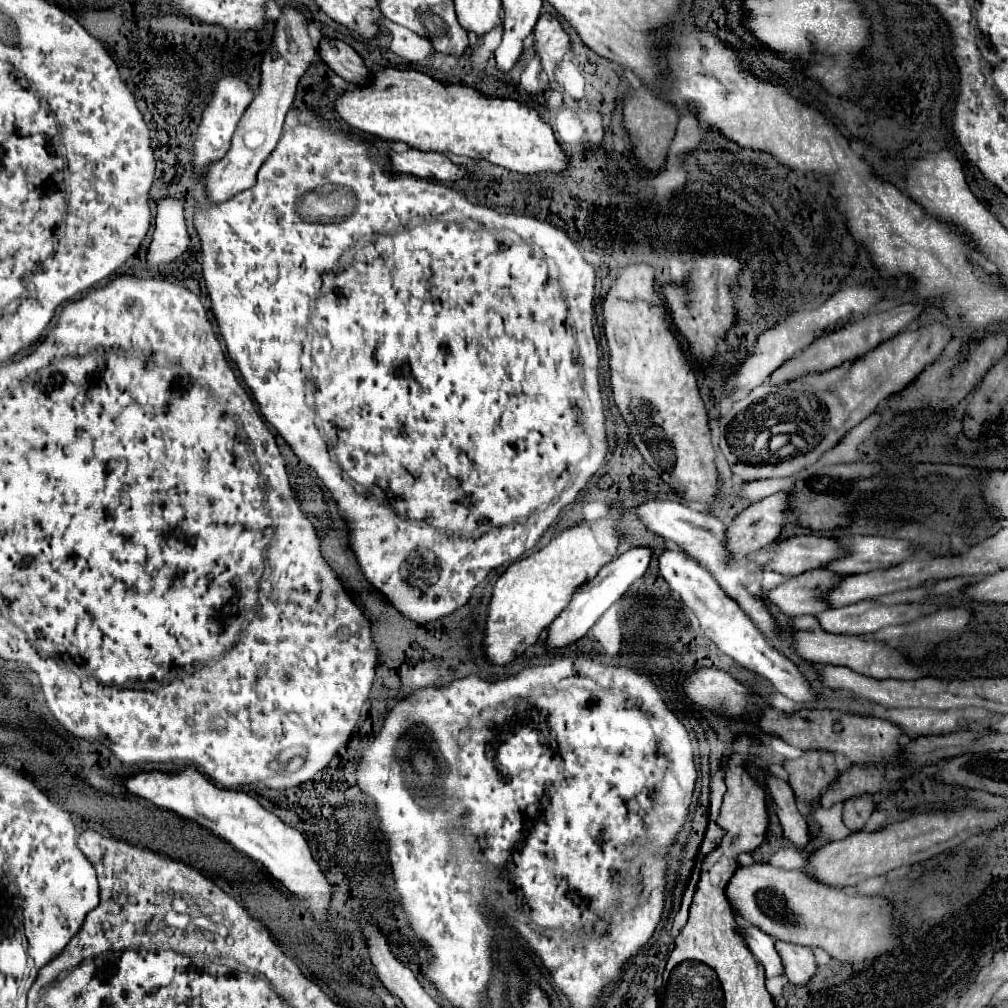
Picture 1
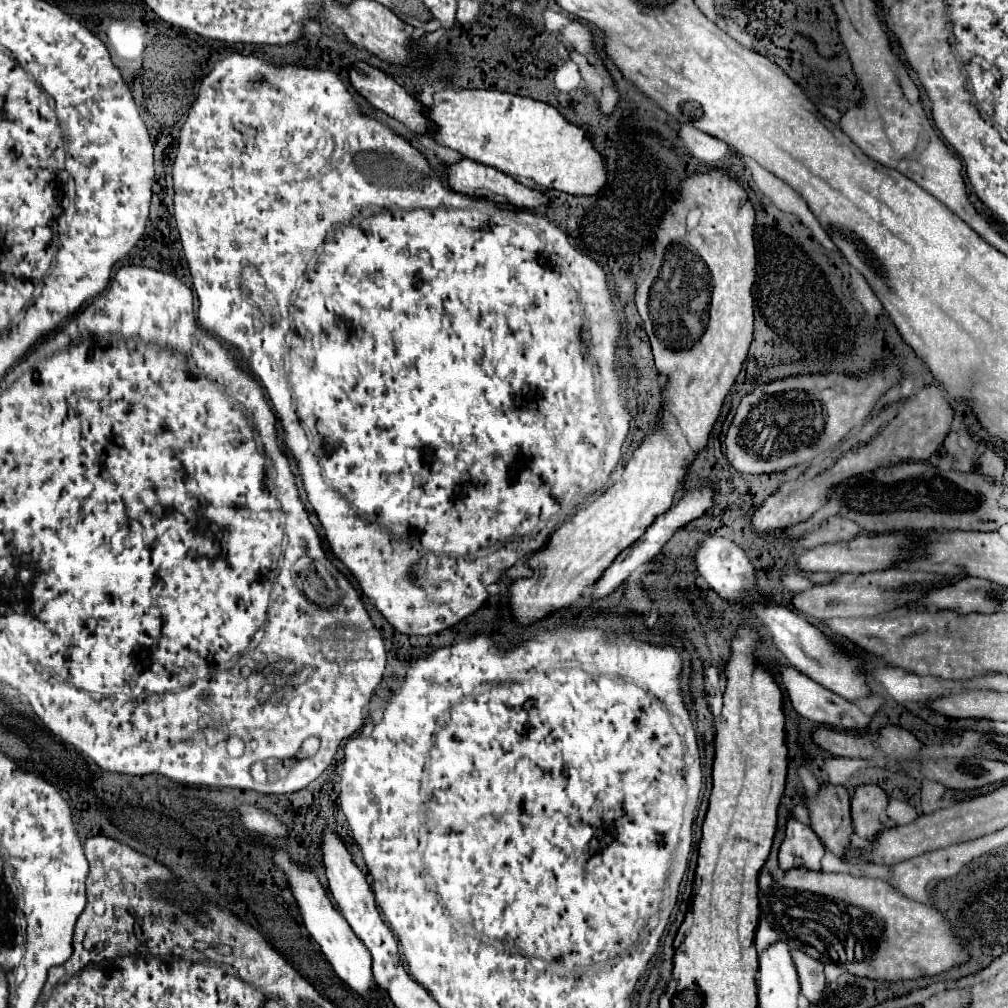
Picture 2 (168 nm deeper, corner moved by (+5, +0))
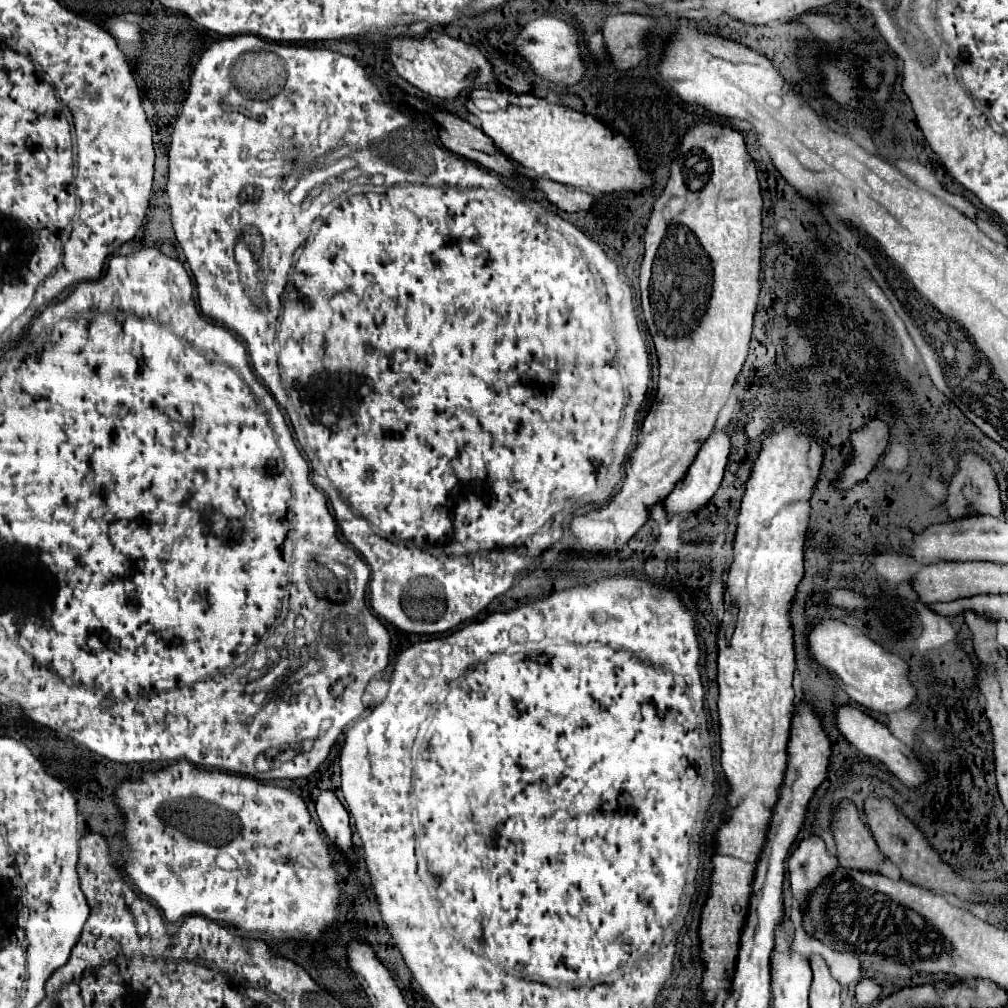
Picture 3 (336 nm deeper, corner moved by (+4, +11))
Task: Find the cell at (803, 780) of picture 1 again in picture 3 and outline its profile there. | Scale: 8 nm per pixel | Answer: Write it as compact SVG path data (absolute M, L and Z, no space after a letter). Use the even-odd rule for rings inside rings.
M844 801L836 817L840 823L834 821L832 831L840 865L846 869L878 873L878 865L884 861L884 855L880 853L866 823L862 823L856 807L850 801Z

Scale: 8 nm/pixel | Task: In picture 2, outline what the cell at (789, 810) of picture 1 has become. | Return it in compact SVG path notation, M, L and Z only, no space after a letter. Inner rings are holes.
M793 814L787 816L787 828L785 828L785 840L779 848L779 868L809 868L809 870L821 870L819 862L823 858L823 844L819 842L817 834L803 822L799 822Z

